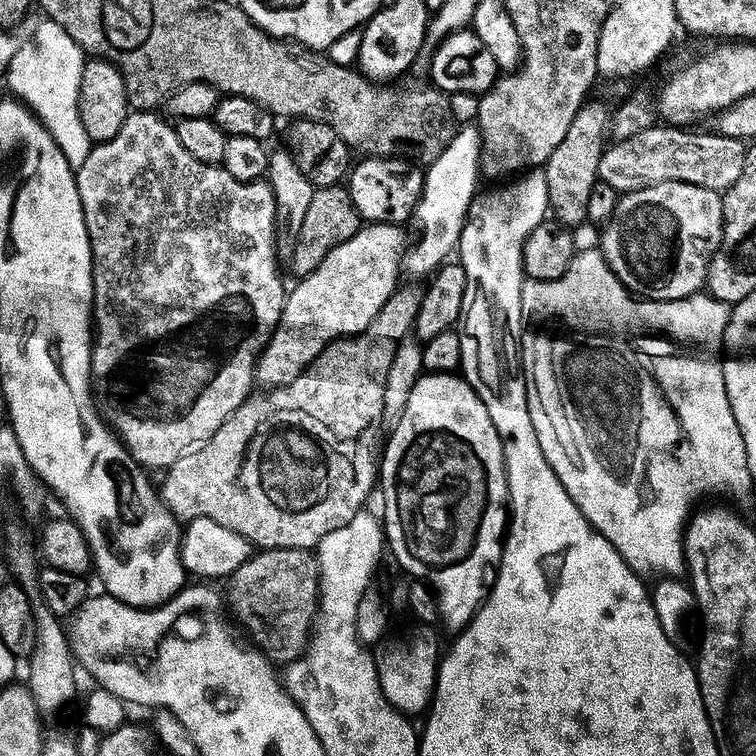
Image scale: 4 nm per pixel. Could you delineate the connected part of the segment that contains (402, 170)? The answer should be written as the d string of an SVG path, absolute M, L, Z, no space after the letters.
M364 158L360 165L358 163L351 169L350 173L350 191L351 191L351 200L355 204L355 208L358 212L358 215L365 223L378 223L378 224L394 224L397 226L404 225L403 223L411 221L413 214L415 213L415 207L420 203L420 195L424 193L424 178L426 175L425 169L423 167L415 168L412 164L407 164L404 160L368 160L372 158Z

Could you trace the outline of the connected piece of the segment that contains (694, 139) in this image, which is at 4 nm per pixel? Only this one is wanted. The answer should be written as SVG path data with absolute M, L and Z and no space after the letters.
M655 126L646 130L642 134L637 134L634 138L630 138L628 141L622 141L620 143L613 143L611 147L605 151L602 162L600 163L600 179L599 183L603 185L605 189L623 194L626 192L637 192L642 188L649 188L655 184L661 184L662 182L686 182L687 184L693 184L694 186L702 186L706 190L714 190L715 192L726 194L734 186L734 182L738 182L738 178L742 176L742 170L746 163L746 157L744 157L744 148L746 148L745 141L735 140L734 138L726 138L719 134L713 134L708 132L690 132L694 130L685 130L680 126Z

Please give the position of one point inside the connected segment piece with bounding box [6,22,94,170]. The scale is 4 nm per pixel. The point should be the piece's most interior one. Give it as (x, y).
(46, 75)

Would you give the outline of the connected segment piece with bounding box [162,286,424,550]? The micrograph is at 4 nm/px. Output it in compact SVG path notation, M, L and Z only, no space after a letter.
M401 287L390 298L390 302L384 307L382 314L378 314L378 318L374 318L374 322L363 334L347 340L337 340L293 384L286 384L283 388L269 391L264 394L268 396L262 397L261 400L249 399L248 403L240 407L240 411L236 415L231 416L224 423L222 430L218 430L218 434L214 434L214 438L210 438L210 442L206 442L206 446L202 446L202 450L198 450L194 454L186 454L186 458L174 462L174 466L167 473L168 481L164 484L164 496L162 492L163 503L168 505L172 515L181 522L189 522L198 518L212 519L219 526L225 527L226 530L241 535L256 550L270 548L315 550L319 548L322 538L326 538L326 534L334 534L334 530L342 530L342 526L346 526L346 522L351 522L356 517L352 512L352 451L360 444L360 440L366 432L374 430L374 432L383 433L385 431L384 407L386 406L387 378L395 355L398 353L399 344L415 329L418 310L422 310L423 297L423 287Z

